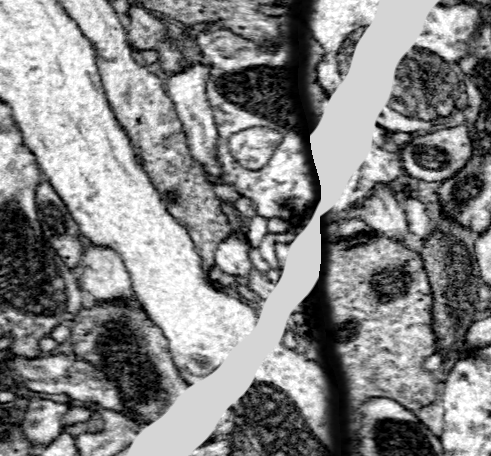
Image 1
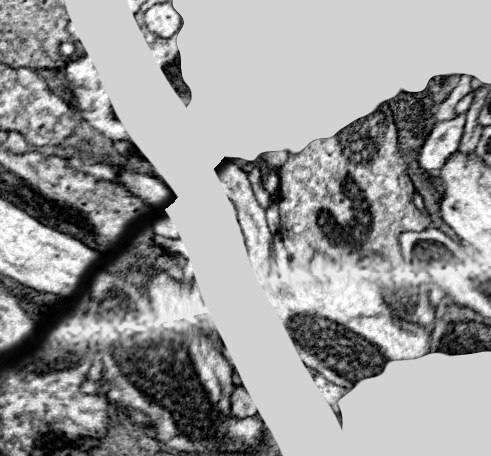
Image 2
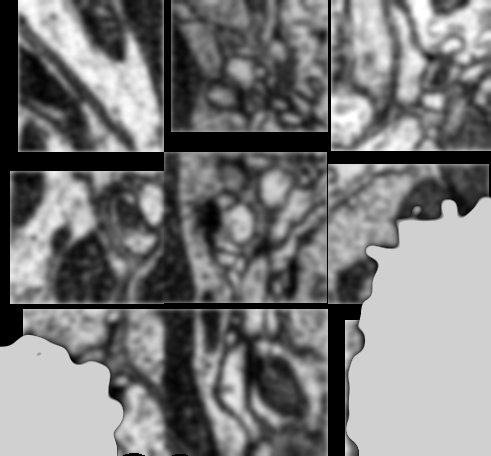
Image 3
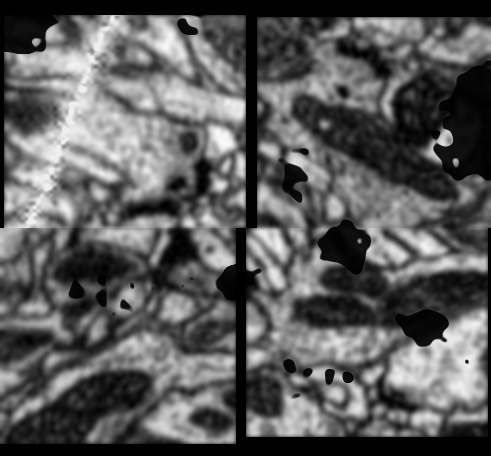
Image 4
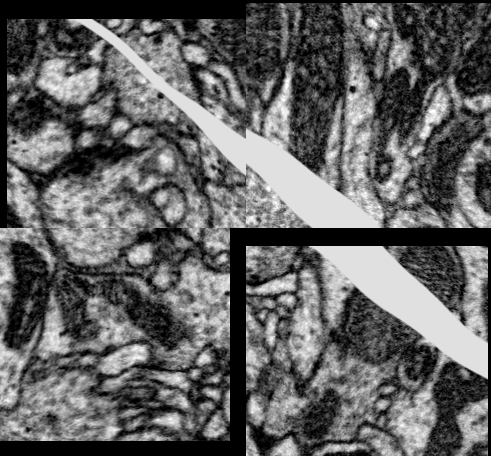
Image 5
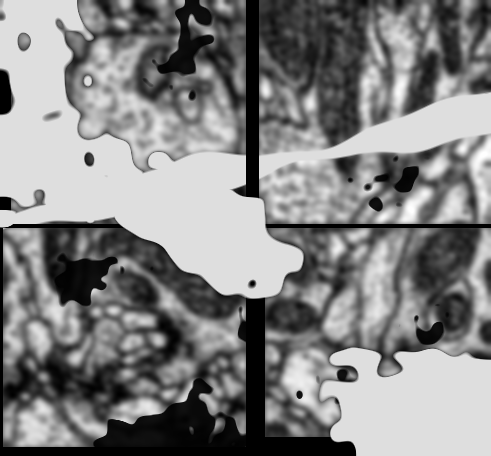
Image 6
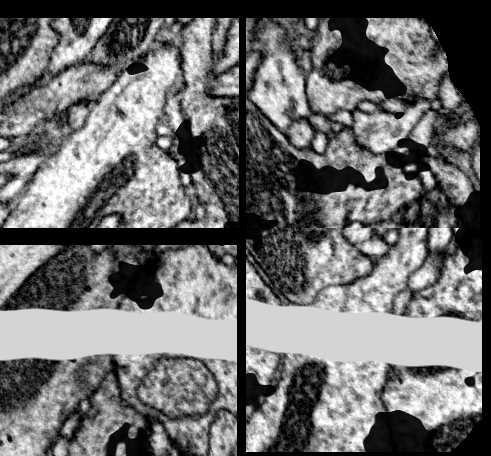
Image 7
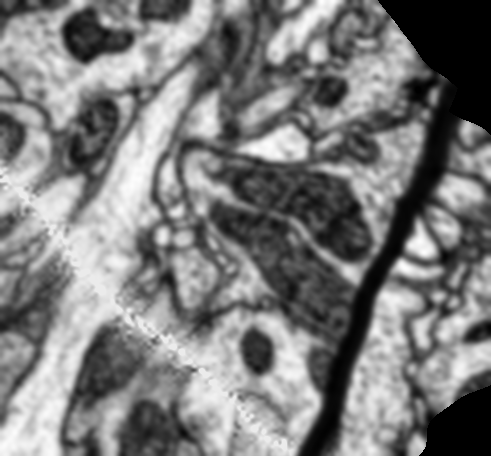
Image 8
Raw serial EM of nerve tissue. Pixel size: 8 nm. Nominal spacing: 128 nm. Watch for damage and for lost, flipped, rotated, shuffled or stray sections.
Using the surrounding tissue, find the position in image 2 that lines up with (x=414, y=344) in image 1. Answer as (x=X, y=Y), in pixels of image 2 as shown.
(x=398, y=180)

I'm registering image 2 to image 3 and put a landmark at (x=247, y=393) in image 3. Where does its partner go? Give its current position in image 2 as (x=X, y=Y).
(x=320, y=361)

